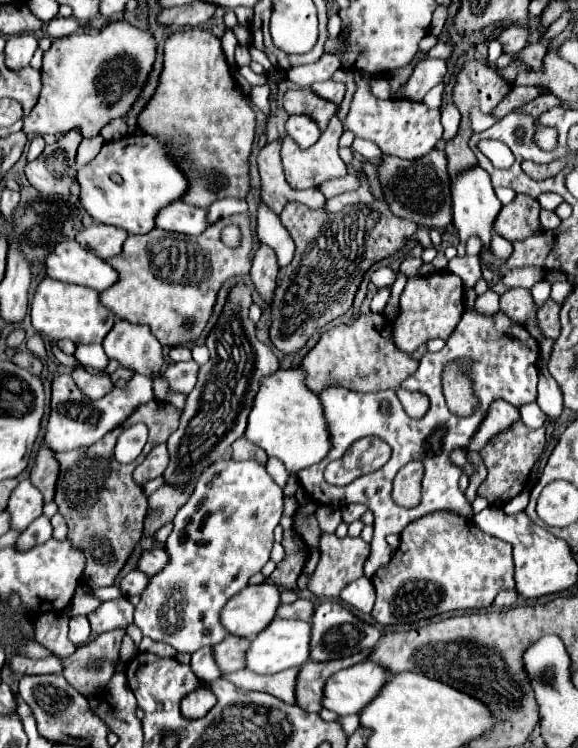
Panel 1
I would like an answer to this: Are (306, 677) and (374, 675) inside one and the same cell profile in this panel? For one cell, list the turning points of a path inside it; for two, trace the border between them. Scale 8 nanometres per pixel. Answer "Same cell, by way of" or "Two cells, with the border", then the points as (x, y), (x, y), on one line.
Two cells, with the border (323, 708), (324, 687), (328, 679), (333, 677), (333, 674), (336, 674), (339, 670), (344, 670), (349, 666), (354, 666), (359, 662), (367, 660)

